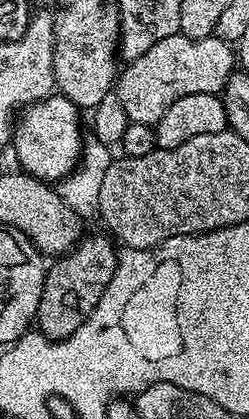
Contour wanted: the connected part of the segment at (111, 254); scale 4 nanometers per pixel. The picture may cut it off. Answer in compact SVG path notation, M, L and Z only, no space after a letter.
M85 236L80 244L75 245L63 257L55 258L47 266L42 299L38 299L34 325L51 341L65 341L70 335L74 335L74 331L78 331L78 327L82 327L82 323L86 323L90 311L98 307L98 299L102 299L102 291L106 291L114 275L118 249L111 236L103 236Z

